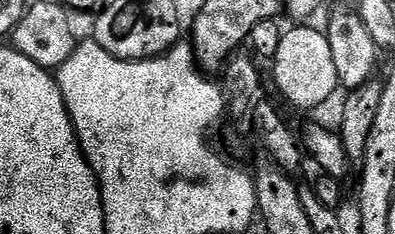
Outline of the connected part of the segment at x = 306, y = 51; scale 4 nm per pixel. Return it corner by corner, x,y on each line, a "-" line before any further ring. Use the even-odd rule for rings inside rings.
316,29
287,30
282,43
278,43
278,55
271,65
281,95
300,109
316,109
326,104
340,85
334,54
330,52
330,43
321,30
320,33

